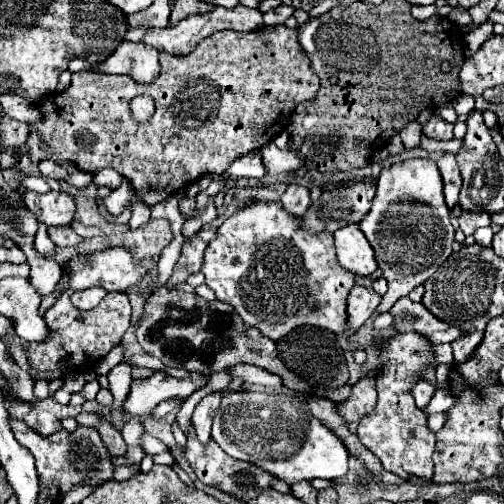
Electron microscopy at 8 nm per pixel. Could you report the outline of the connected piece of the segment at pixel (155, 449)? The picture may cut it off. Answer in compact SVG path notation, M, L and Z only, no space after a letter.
M143 434L141 444L143 444L145 454L149 454L149 456L155 456L155 454L159 454L159 452L171 452L171 448L169 448L165 442L161 442L161 440L157 440L157 438L149 436L149 434Z

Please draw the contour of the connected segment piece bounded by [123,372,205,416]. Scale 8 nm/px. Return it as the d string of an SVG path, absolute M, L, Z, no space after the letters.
M155 372L149 378L135 378L131 384L131 390L123 402L125 412L135 416L149 414L159 402L169 400L173 396L187 398L195 390L199 390L205 384L205 378L197 372L191 374L189 380L179 380L173 376L167 376L163 372Z

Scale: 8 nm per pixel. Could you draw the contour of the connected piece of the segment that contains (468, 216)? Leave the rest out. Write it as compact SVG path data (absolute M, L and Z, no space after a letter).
M461 212L459 216L459 228L465 236L473 234L481 226L491 226L491 214L489 212Z

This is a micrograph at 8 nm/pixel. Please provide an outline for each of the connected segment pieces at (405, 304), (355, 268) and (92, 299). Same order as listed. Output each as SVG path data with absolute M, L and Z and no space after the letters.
M407 296L397 300L389 310L393 316L393 332L421 332L429 342L453 342L463 332L441 320L437 320L421 302L413 302Z
M359 224L339 228L335 234L335 250L339 264L359 276L369 276L377 270L373 248L369 246Z
M103 288L79 290L79 292L75 292L75 294L71 296L71 302L73 302L73 306L79 308L79 310L91 310L91 308L95 308L95 306L101 302L101 298L103 298L105 294L107 294L107 290L103 290Z

